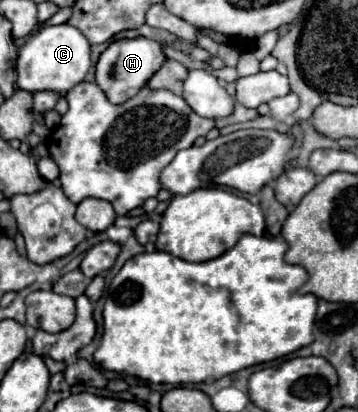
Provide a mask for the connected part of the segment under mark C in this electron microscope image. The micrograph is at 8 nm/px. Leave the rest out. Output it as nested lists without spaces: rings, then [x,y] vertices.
[[[70,23],[62,25],[42,25],[36,33],[32,33],[24,47],[18,53],[18,81],[16,89],[24,91],[58,91],[66,95],[74,85],[84,81],[90,69],[90,43],[84,33]]]

